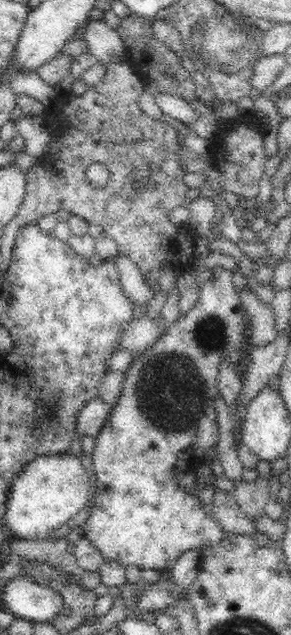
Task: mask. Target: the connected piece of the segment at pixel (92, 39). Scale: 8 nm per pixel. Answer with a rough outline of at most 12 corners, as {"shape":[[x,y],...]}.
{"shape":[[89,20],[84,38],[102,63],[116,63],[125,44],[103,20]]}

